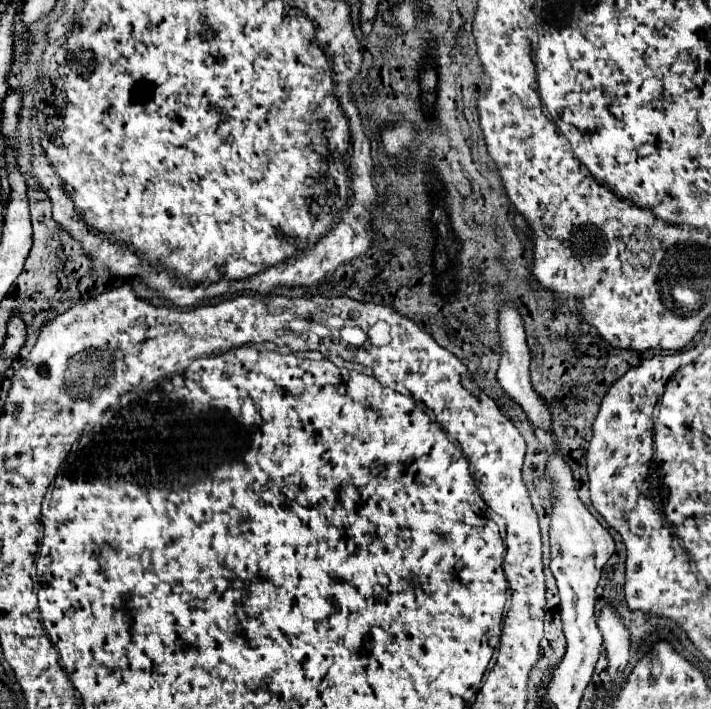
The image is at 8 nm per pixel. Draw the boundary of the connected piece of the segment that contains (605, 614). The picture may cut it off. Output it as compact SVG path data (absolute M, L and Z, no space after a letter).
M604 606L598 620L596 620L604 644L602 644L602 654L608 660L608 676L620 676L622 670L626 668L630 660L630 634L628 630L620 624L620 618L612 612L610 606Z

